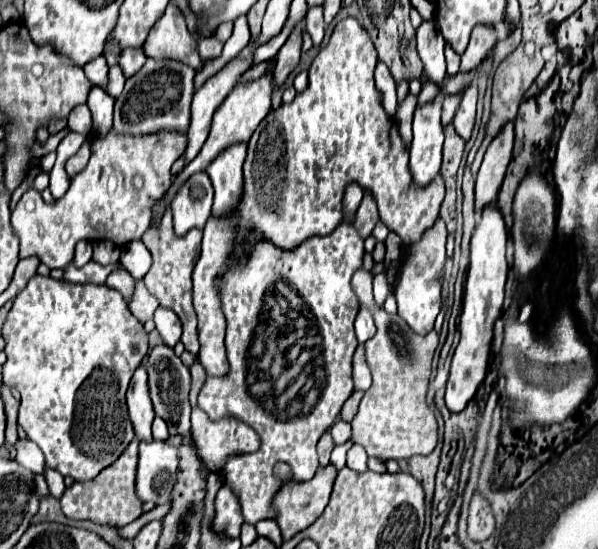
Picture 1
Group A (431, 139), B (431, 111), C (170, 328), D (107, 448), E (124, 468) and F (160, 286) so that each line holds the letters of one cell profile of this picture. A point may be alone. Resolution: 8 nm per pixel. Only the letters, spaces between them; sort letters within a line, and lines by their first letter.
A B
C
D
E
F

